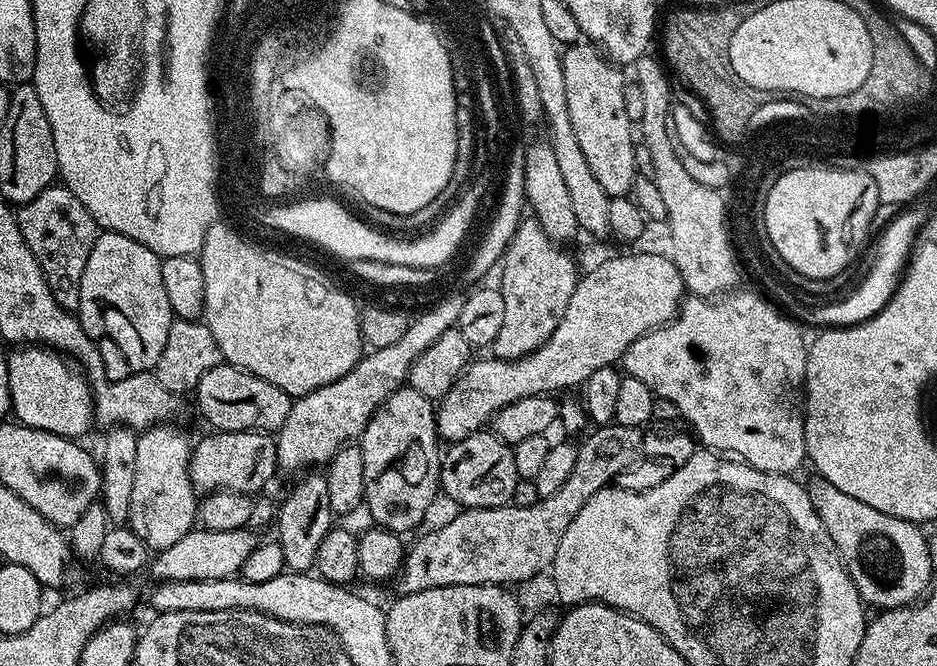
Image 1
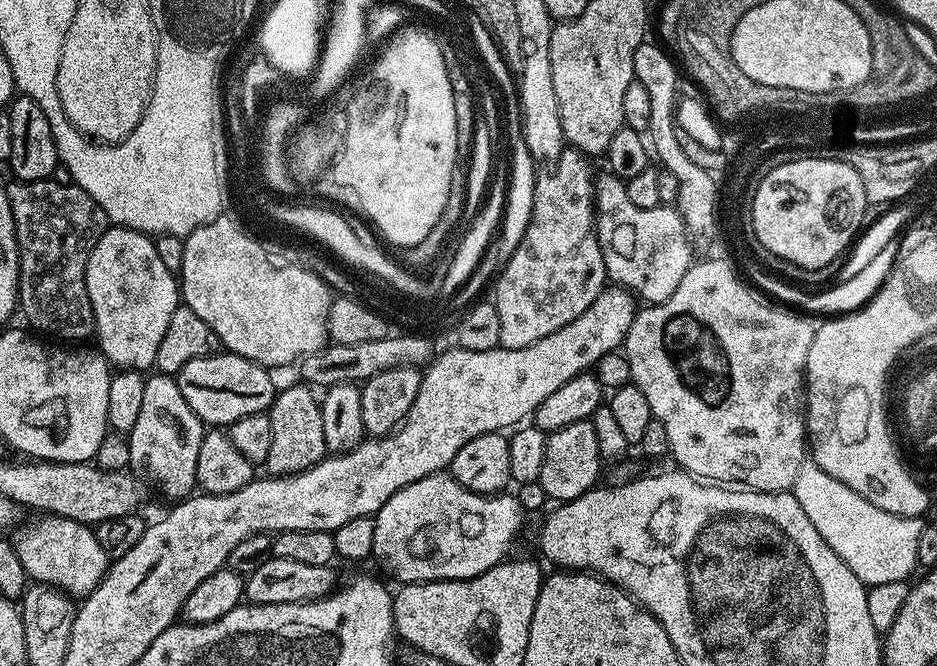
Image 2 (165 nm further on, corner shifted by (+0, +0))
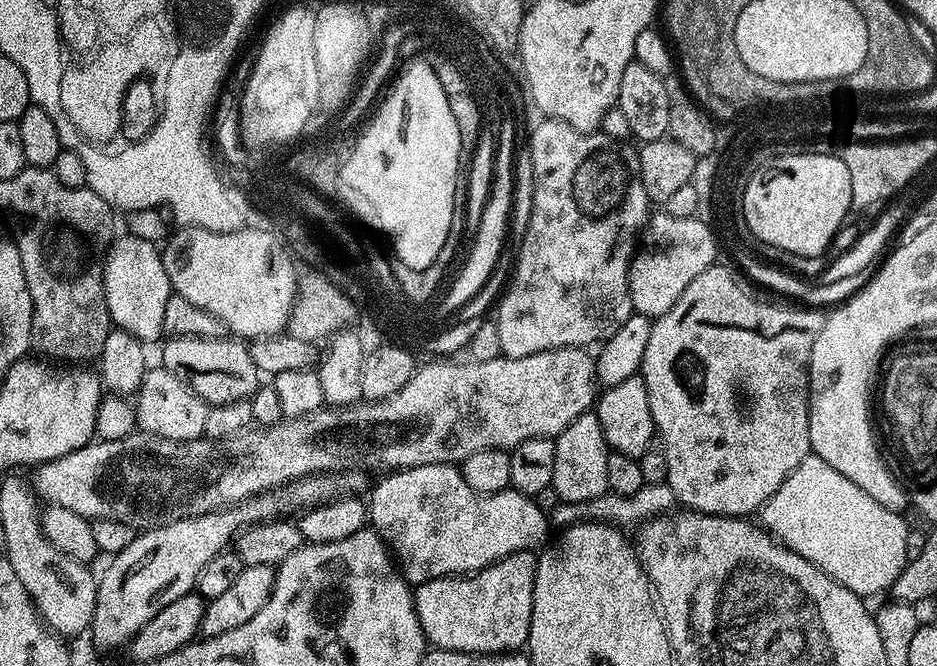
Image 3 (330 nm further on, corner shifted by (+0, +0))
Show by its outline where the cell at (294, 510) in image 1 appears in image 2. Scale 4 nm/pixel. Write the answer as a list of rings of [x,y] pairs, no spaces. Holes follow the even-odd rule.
[[[303,382],[295,383],[289,388],[281,387],[267,411],[271,441],[266,467],[273,476],[293,476],[295,472],[312,468],[328,452],[326,434],[322,434],[322,410],[318,396],[315,396],[317,393]]]

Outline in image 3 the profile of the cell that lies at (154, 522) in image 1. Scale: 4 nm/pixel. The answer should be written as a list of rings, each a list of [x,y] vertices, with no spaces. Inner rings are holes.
[[[163,366],[149,367],[140,391],[134,400],[136,422],[141,433],[171,440],[198,440],[206,430],[209,404],[182,378],[170,374]]]

